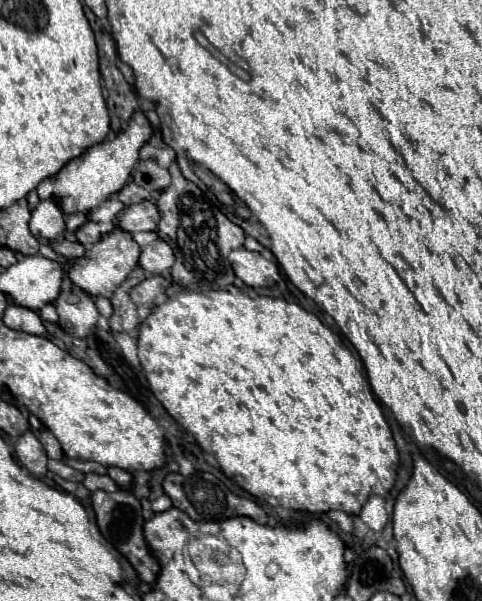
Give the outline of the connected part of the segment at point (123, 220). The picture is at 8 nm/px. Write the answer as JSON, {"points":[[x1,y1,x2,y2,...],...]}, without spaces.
{"points":[[144,200,144,202,138,202,138,204,132,204,120,218,118,218,118,224,120,228,124,228,126,232,134,234,134,232,142,232,142,230,156,230,158,228,158,222,160,222,162,214,158,210,158,206,150,200]]}

